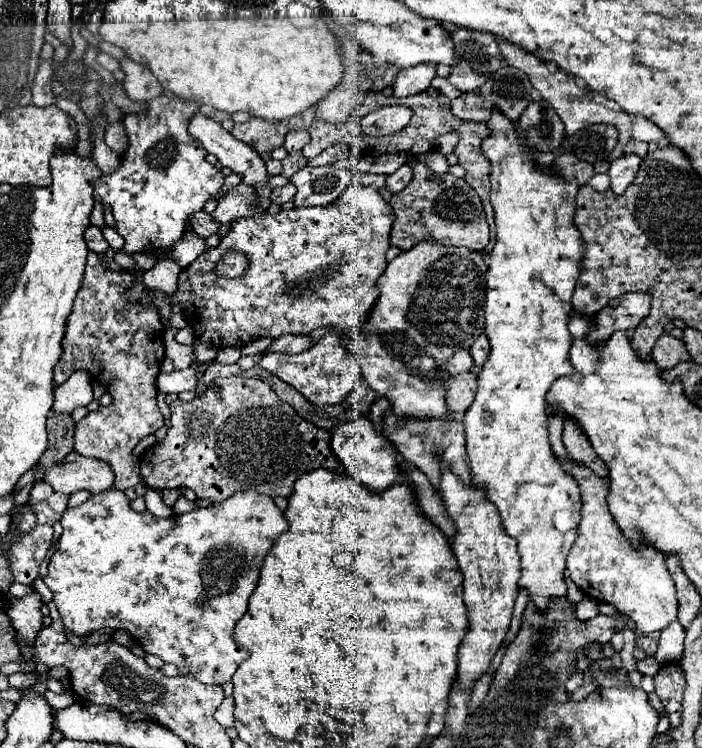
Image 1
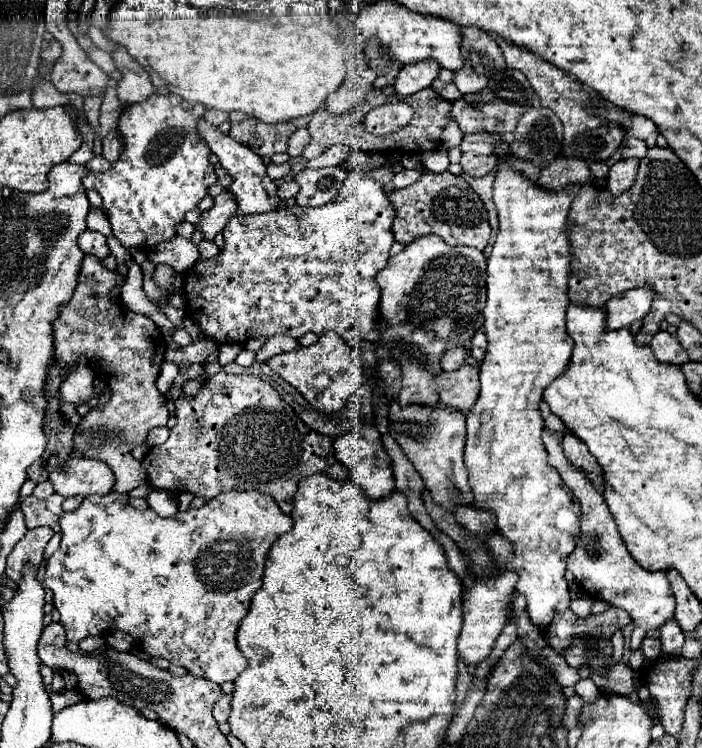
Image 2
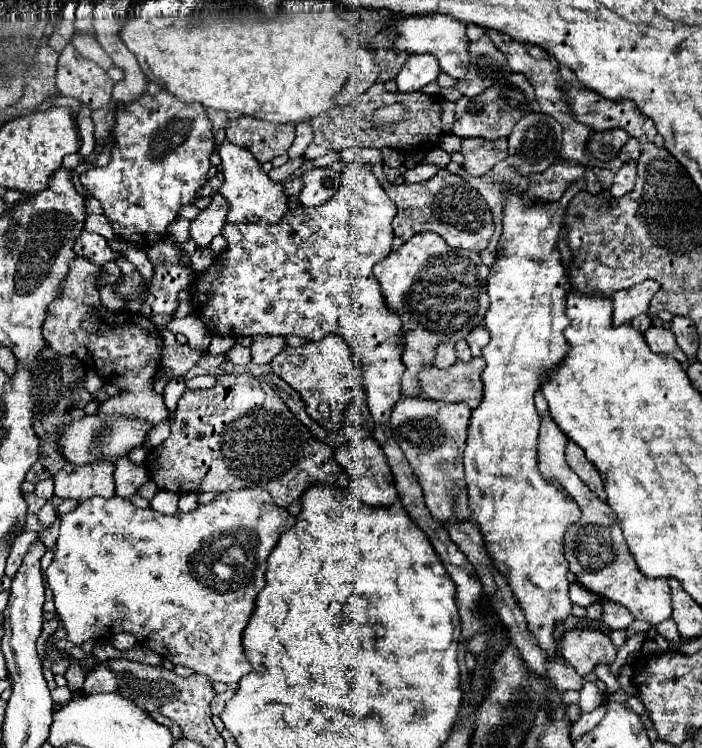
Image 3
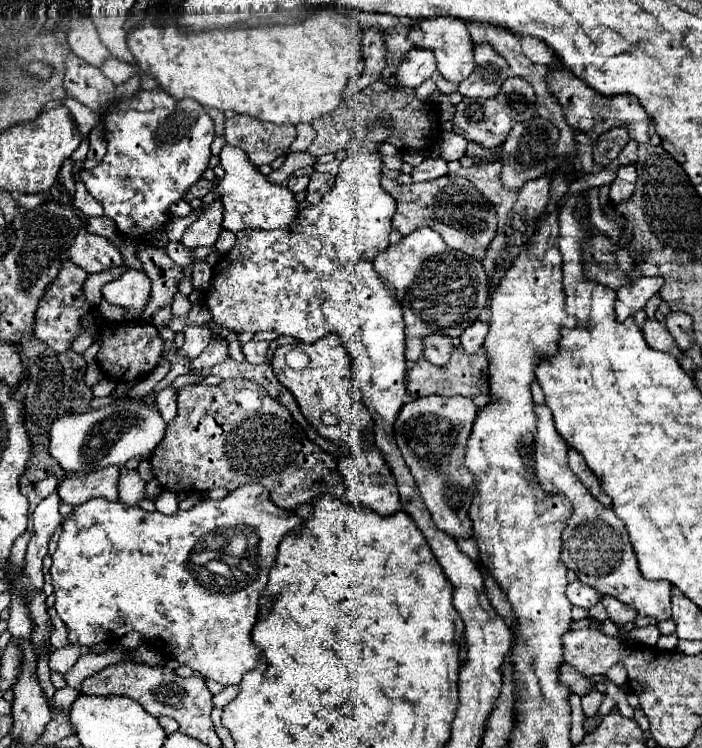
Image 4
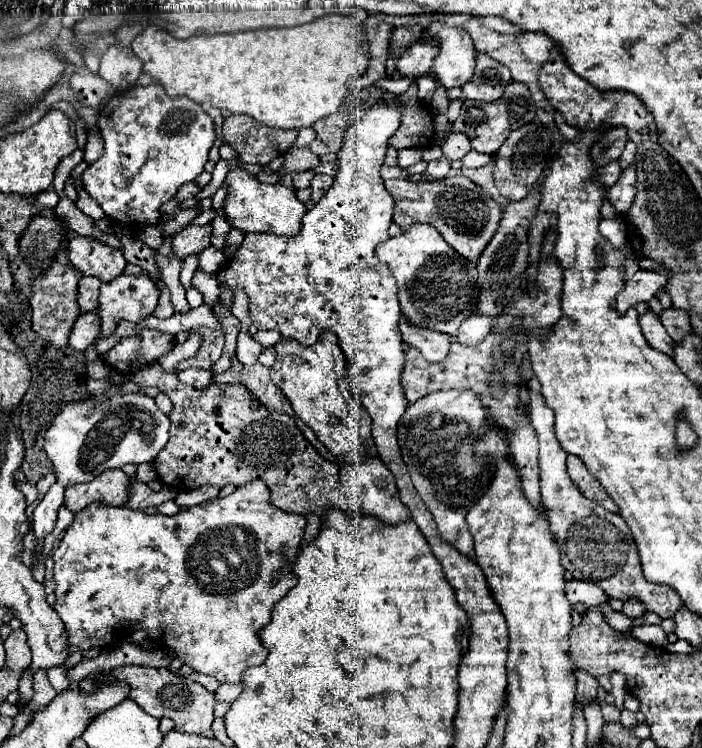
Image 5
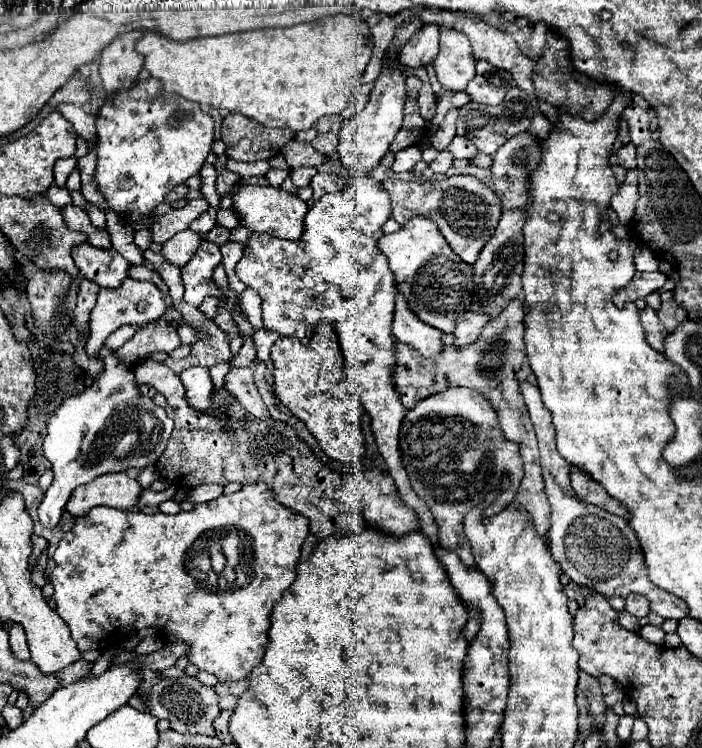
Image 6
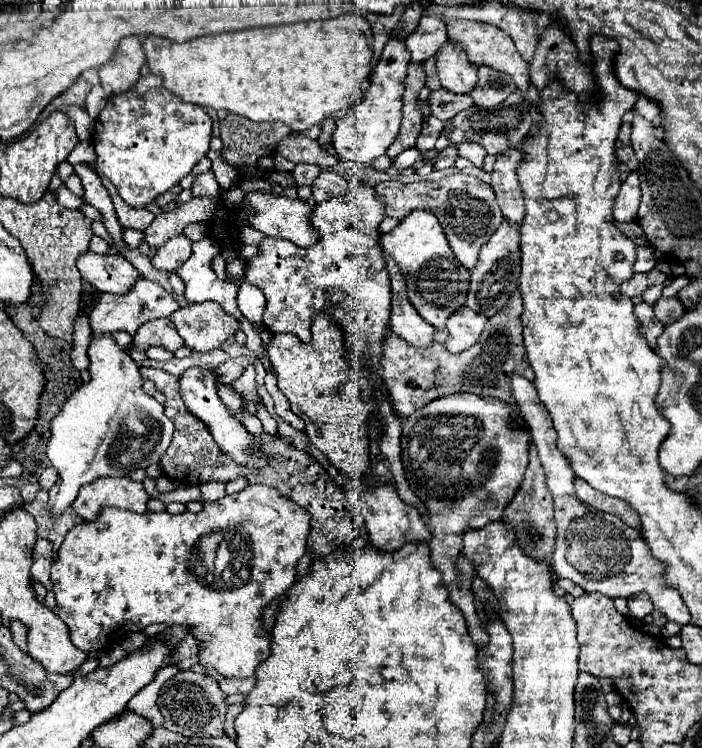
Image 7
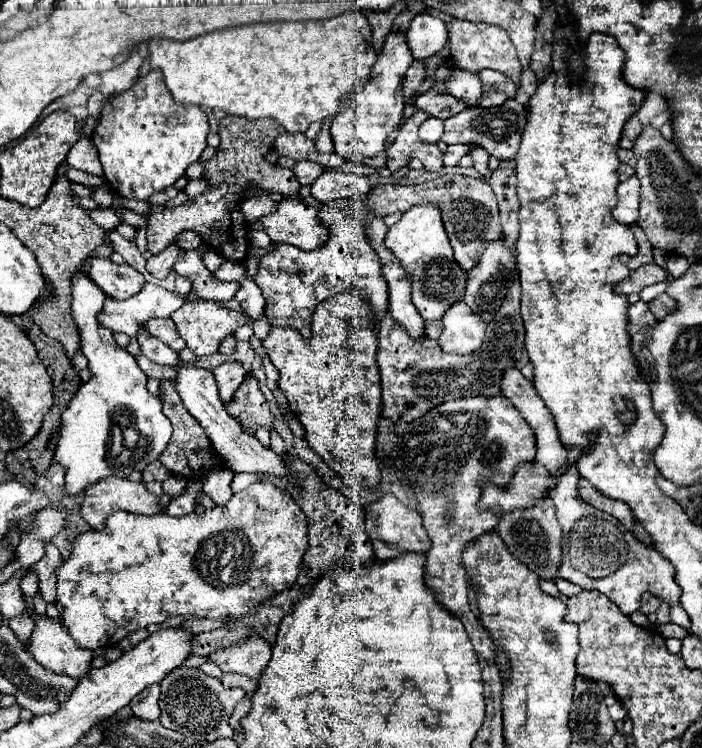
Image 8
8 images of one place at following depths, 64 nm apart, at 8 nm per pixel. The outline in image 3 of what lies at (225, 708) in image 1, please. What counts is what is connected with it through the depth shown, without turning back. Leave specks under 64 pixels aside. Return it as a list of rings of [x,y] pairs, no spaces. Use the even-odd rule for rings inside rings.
[[[232,688],[226,690],[226,692],[222,692],[222,694],[216,694],[214,700],[212,700],[212,714],[222,714],[224,704],[226,704],[232,696],[234,696],[234,690],[232,690]]]

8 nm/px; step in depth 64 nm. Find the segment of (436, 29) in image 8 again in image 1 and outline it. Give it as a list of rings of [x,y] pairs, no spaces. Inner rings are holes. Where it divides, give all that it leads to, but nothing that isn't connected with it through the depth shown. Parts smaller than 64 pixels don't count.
[[[418,64],[416,68],[402,68],[396,76],[394,86],[392,86],[394,96],[402,98],[402,96],[420,94],[430,86],[434,76],[436,76],[434,64]]]

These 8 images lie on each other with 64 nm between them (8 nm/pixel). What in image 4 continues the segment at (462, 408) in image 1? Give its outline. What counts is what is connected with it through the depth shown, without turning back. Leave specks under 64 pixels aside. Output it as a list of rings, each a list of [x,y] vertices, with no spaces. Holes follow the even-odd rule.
[[[454,348],[452,358],[446,366],[434,366],[426,358],[420,358],[418,362],[408,366],[406,390],[414,398],[432,396],[432,394],[440,394],[440,396],[462,394],[462,396],[470,396],[478,408],[484,408],[486,404],[490,404],[490,398],[492,398],[490,386],[488,386],[488,356],[486,356],[484,348],[480,348],[480,352],[474,352],[474,354],[468,354],[460,348]]]

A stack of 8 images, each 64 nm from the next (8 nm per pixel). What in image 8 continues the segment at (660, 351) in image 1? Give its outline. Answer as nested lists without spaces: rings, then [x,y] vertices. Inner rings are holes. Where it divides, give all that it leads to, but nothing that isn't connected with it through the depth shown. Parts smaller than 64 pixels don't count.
[[[638,300],[636,304],[632,304],[628,308],[628,332],[630,332],[630,336],[636,334],[642,326],[652,326],[652,324],[656,324],[656,318],[652,316],[646,302]]]

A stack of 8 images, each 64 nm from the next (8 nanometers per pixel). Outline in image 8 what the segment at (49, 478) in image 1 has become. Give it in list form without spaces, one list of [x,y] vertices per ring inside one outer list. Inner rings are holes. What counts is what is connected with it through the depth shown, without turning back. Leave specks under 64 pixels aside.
[[[104,478],[92,484],[84,494],[80,512],[94,530],[104,528],[106,518],[118,510],[146,516],[164,512],[158,498],[150,494],[144,484],[130,482],[126,478]]]

